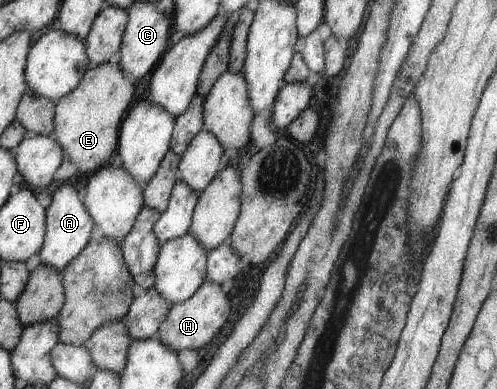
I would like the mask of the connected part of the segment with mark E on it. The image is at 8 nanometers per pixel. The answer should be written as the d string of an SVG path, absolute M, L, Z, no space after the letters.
M107 62L90 68L78 87L63 96L55 106L54 138L63 146L71 161L77 162L80 172L94 173L100 164L108 162L119 147L120 122L134 100L134 84L118 62Z

